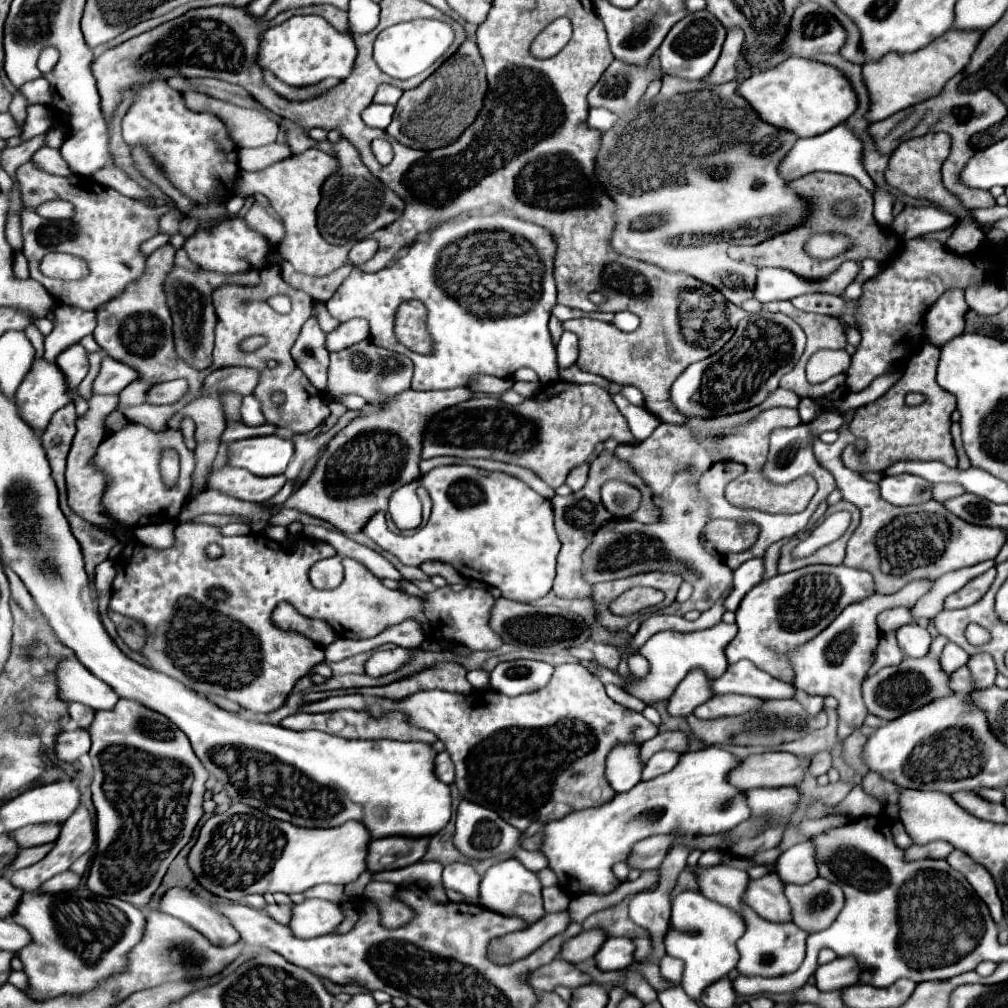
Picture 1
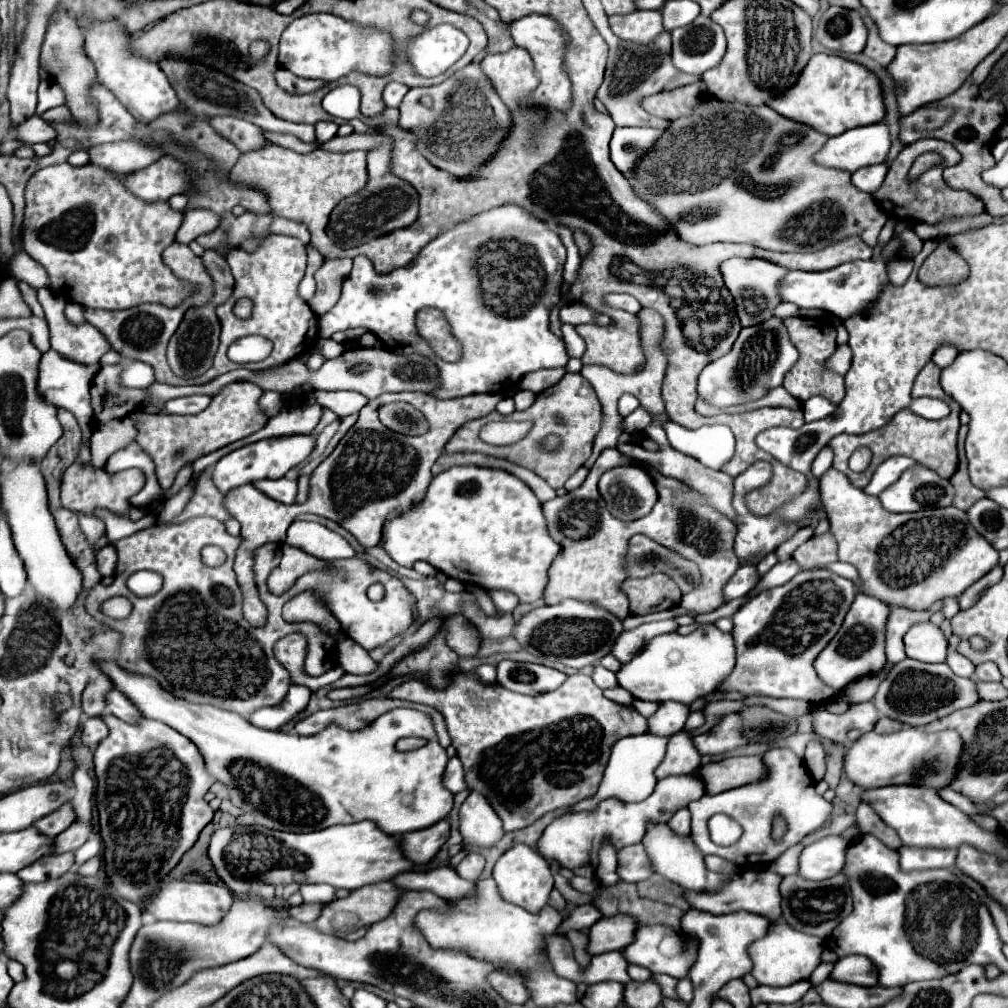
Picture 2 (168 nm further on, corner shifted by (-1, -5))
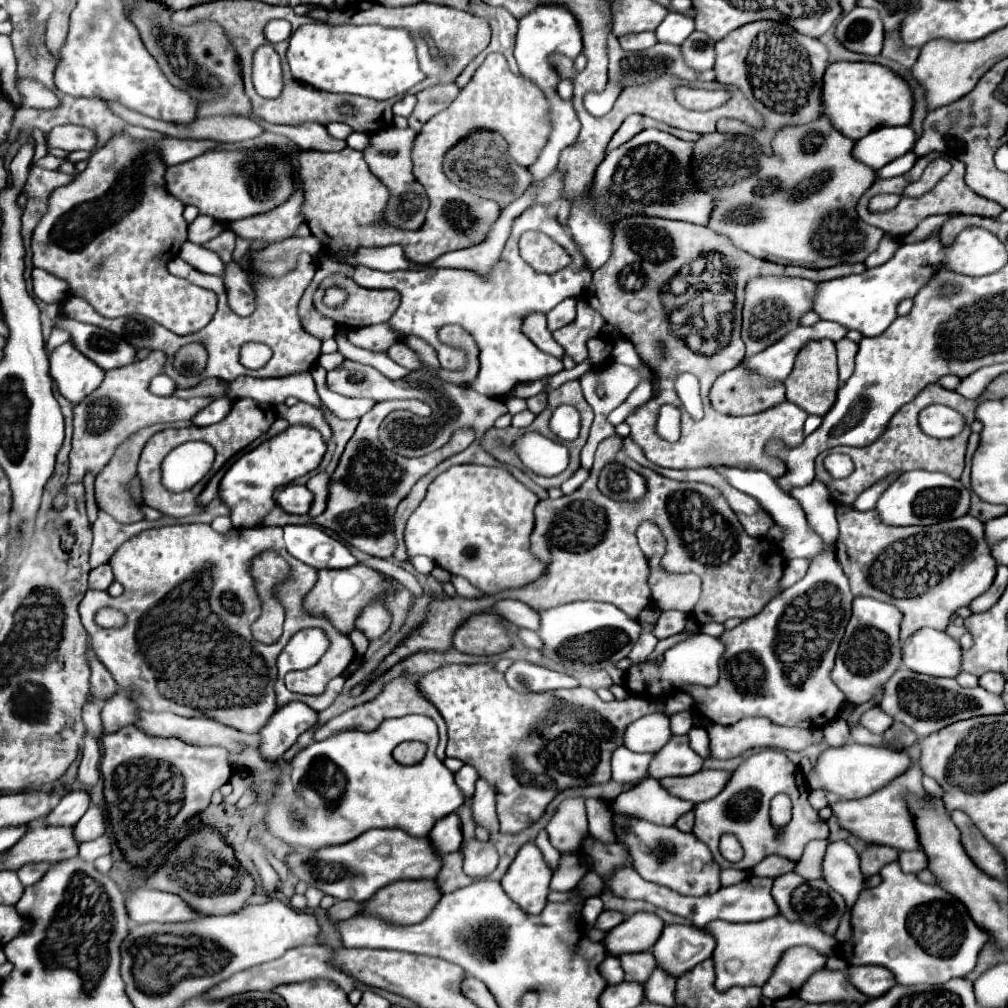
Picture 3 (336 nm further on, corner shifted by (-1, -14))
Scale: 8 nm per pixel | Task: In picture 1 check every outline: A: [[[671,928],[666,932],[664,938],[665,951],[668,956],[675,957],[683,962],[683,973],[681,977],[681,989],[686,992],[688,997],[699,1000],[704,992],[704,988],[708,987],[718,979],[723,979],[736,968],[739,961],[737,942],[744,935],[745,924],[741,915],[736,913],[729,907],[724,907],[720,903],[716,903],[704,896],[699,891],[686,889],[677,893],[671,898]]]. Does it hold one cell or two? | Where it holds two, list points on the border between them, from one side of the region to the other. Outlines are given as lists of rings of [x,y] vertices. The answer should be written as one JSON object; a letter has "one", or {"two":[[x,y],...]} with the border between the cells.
{"A":"one"}

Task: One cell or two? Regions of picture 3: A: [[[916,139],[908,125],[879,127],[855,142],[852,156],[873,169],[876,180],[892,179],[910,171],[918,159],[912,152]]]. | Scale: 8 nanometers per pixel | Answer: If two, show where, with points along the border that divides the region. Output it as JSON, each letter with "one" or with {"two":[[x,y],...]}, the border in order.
{"A":{"two":[[911,151],[908,150],[874,170]]}}

